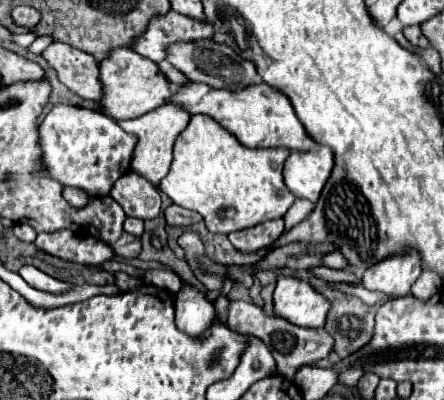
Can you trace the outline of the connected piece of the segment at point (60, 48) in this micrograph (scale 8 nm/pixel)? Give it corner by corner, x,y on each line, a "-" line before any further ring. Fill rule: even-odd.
53,42
45,52
43,58
57,70
59,80
79,94
85,100
101,100
103,98
103,84
99,78
99,64
97,60
69,44

